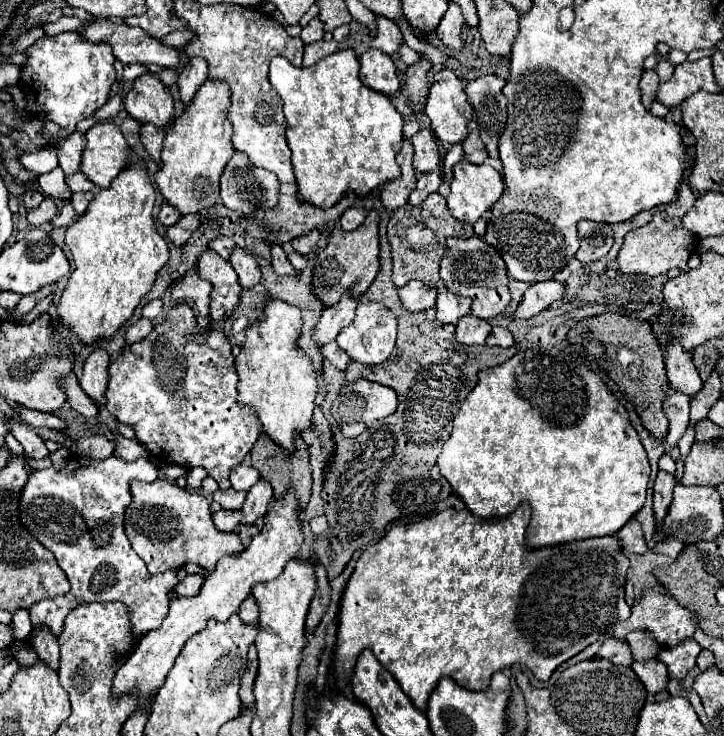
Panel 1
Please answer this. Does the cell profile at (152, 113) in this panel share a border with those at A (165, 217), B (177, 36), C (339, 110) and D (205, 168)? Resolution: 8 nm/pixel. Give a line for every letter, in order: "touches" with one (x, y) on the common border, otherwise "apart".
A: apart
B: apart
C: apart
D: touches (169, 123)

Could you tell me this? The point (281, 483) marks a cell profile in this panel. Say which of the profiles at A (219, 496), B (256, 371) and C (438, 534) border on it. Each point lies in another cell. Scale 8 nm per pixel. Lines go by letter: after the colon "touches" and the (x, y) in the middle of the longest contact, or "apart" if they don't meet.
A: apart
B: touches (280, 449)
C: apart

